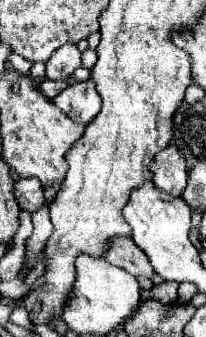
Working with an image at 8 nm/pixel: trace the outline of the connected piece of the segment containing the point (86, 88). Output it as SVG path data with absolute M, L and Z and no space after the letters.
M86 80L86 82L80 82L76 86L62 90L52 102L62 112L66 112L70 120L80 122L84 126L100 112L100 96L92 80Z

